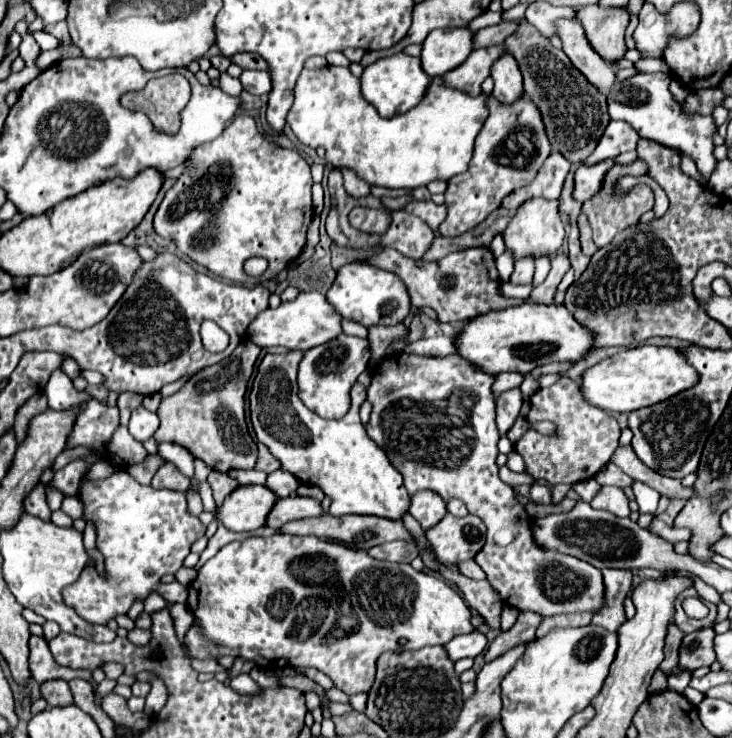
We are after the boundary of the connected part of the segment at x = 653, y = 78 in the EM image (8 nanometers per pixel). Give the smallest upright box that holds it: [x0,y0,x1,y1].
[608,74,716,180]

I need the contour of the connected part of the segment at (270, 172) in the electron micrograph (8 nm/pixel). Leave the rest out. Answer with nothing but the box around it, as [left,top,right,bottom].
[154,116,312,284]

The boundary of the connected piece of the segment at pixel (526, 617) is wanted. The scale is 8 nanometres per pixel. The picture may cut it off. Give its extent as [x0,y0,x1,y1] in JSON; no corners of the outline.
[484,612,542,662]

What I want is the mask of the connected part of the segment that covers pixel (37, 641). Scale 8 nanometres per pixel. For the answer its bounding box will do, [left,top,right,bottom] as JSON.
[30,636,96,694]

